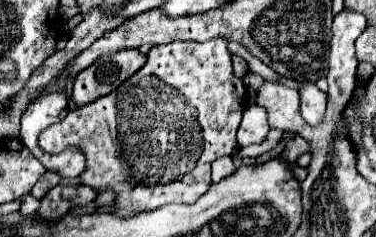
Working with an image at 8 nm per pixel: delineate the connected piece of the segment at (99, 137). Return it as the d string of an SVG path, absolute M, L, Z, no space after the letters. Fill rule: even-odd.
M224 39L206 43L168 43L150 49L146 65L134 77L124 81L120 89L112 91L106 97L100 97L92 105L70 111L64 121L44 129L38 137L38 145L46 153L60 153L68 145L82 149L88 165L80 175L80 183L92 187L94 191L116 191L118 199L114 215L130 217L142 211L158 209L166 203L192 203L208 191L208 187L212 185L212 163L218 157L232 155L236 149L236 131L242 119L244 99L246 87L242 79L234 77L232 55ZM148 151L150 171L142 171Z

